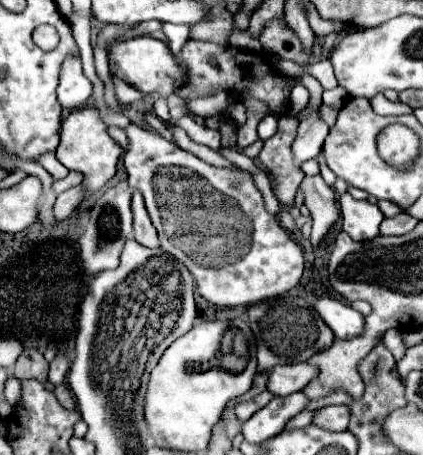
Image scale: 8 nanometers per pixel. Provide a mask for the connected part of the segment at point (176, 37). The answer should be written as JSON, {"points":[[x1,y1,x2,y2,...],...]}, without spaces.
{"points":[[166,22,166,24,162,26,162,32,164,32,166,38,168,38,168,48,172,50,174,56,178,56,180,50,182,50,182,46,184,46,186,40,188,40,190,26,178,26,178,24,168,24,168,22]]}

